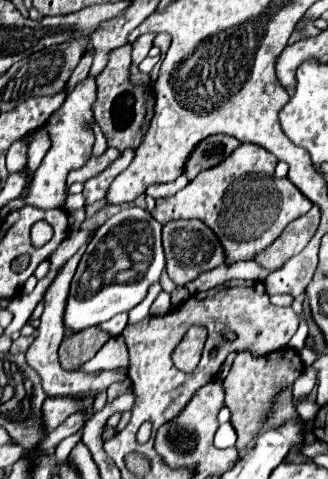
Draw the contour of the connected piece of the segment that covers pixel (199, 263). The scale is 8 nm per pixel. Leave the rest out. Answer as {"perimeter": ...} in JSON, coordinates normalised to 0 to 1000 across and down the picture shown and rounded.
{"perimeter":[[[530,459],[494,476],[494,505],[506,530],[506,564],[530,593],[561,597],[604,572],[683,551],[683,526],[652,484],[610,459]]]}

